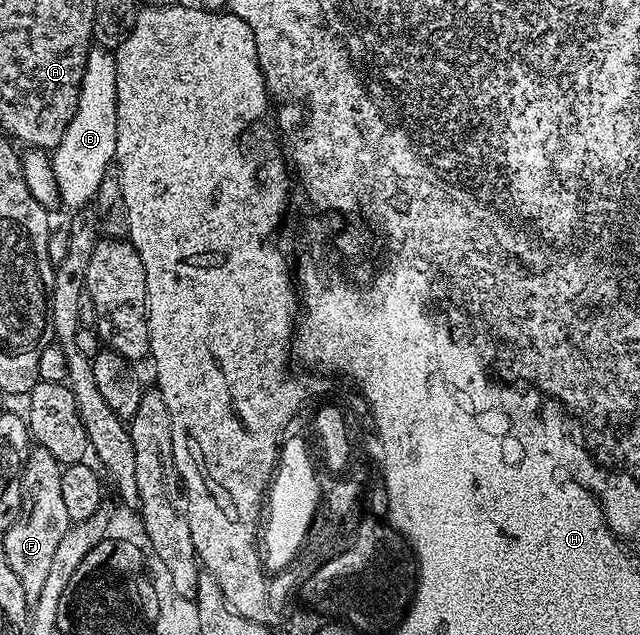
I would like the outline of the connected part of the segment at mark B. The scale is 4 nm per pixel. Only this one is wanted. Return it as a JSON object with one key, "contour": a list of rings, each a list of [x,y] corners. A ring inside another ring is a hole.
{"contour":[[[93,46],[86,54],[86,70],[82,74],[78,106],[62,142],[51,153],[54,178],[58,184],[60,204],[79,210],[91,205],[98,186],[109,175],[116,158],[116,57],[107,48]]]}

